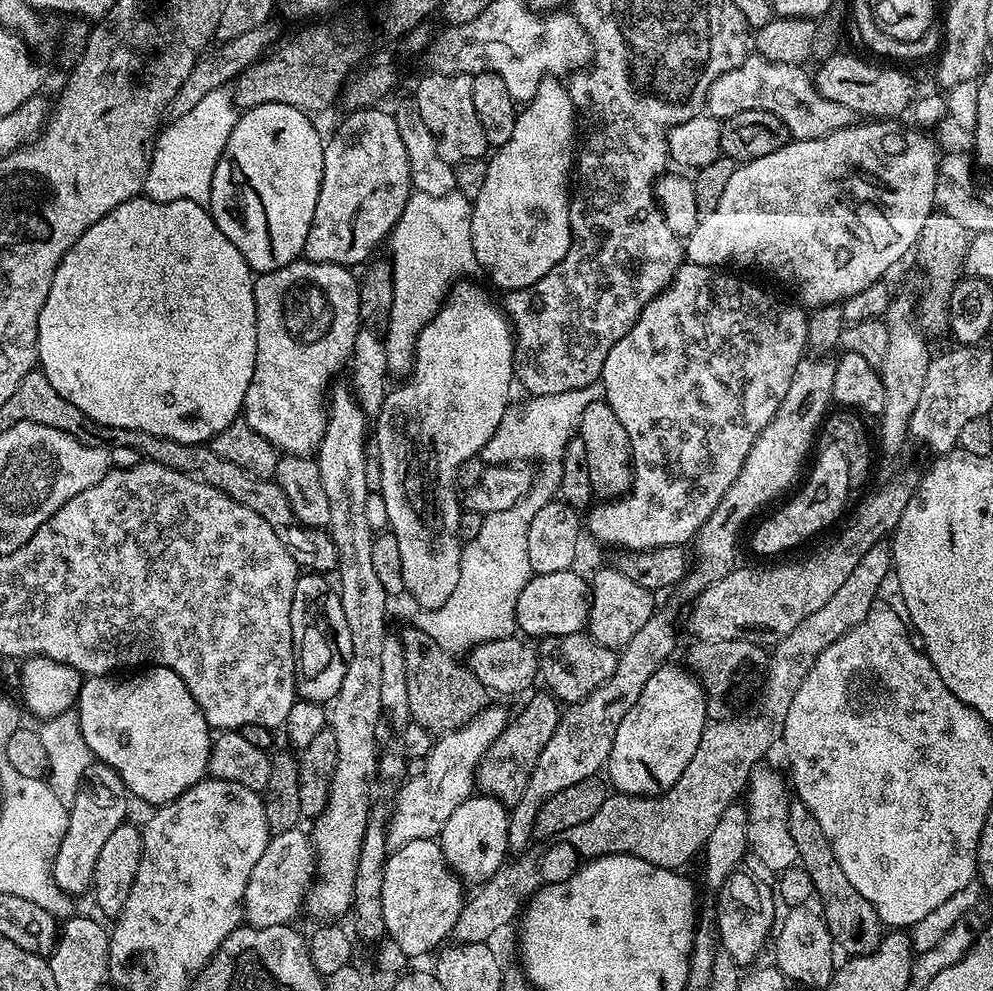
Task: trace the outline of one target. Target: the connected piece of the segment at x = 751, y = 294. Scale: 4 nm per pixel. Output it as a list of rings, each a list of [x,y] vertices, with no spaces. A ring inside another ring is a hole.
[[[687,262],[681,264],[680,269],[676,271],[676,277],[645,306],[632,329],[614,344],[610,354],[606,356],[602,377],[604,400],[610,406],[610,410],[618,414],[618,422],[626,426],[626,434],[630,438],[632,486],[623,496],[600,502],[597,508],[589,510],[588,516],[586,512],[586,532],[587,535],[589,532],[594,539],[616,548],[612,550],[646,552],[654,548],[664,548],[667,544],[684,546],[687,545],[687,540],[688,543],[695,541],[696,533],[710,518],[711,512],[721,502],[726,490],[730,490],[731,484],[738,478],[755,440],[776,417],[782,398],[786,398],[786,390],[790,390],[794,370],[806,355],[806,349],[809,347],[807,338],[809,313],[803,307],[795,303],[787,304],[786,301],[779,300],[774,293],[767,292],[766,289],[759,288],[748,280],[739,280],[728,272],[731,271],[721,270],[719,267],[707,268],[701,264]]]

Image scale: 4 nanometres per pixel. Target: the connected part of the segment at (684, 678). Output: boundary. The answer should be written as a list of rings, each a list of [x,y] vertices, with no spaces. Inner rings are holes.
[[[669,662],[654,670],[638,702],[634,702],[626,718],[622,718],[618,726],[618,734],[614,734],[614,746],[610,750],[606,765],[609,776],[607,779],[617,793],[632,796],[660,796],[678,782],[686,766],[690,765],[694,752],[698,750],[699,739],[702,738],[705,725],[709,723],[708,695],[695,675],[687,667],[684,668],[679,668],[676,662]]]

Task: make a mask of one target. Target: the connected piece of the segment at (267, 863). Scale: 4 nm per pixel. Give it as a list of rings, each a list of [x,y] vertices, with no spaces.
[[[299,827],[286,830],[284,833],[275,834],[269,839],[262,858],[258,858],[254,870],[250,870],[250,882],[246,882],[244,891],[243,919],[251,927],[265,928],[266,926],[278,926],[279,924],[291,925],[306,904],[309,888],[316,874],[316,853],[312,851],[312,841],[307,831],[300,832]]]

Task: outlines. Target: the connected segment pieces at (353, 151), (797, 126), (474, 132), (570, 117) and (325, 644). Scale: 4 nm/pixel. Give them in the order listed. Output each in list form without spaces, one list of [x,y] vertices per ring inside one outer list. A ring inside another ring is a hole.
[[[373,106],[371,108],[360,108],[357,112],[347,113],[343,118],[344,121],[336,128],[333,134],[324,146],[324,177],[322,178],[322,186],[318,194],[318,206],[314,206],[314,218],[310,226],[310,234],[304,243],[303,255],[307,259],[318,262],[319,264],[343,264],[345,266],[353,266],[352,264],[360,264],[380,243],[389,239],[390,233],[395,228],[396,223],[400,221],[402,210],[406,206],[408,197],[412,195],[414,189],[412,187],[412,179],[410,178],[410,162],[406,158],[406,146],[402,146],[402,137],[398,135],[398,122],[395,115],[391,111],[383,112],[383,107]]]
[[[749,58],[717,80],[714,92],[715,95],[720,95],[720,104],[725,108],[725,113],[745,110],[773,112],[786,125],[792,140],[822,138],[857,123],[857,113],[852,112],[850,106],[842,106],[842,102],[830,102],[830,98],[822,98],[813,77],[809,73],[807,76],[804,71],[799,64],[775,64],[769,60]]]
[[[429,71],[427,75],[421,78],[420,85],[416,88],[414,103],[418,114],[422,114],[422,122],[426,122],[426,127],[430,129],[434,146],[438,146],[438,154],[453,166],[485,159],[489,155],[490,146],[486,142],[486,134],[482,134],[482,122],[478,122],[478,113],[474,111],[470,91],[472,76],[435,71]]]
[[[545,78],[538,86],[534,98],[517,111],[510,142],[495,149],[487,161],[486,182],[472,206],[472,241],[477,265],[482,272],[484,268],[485,274],[503,290],[525,288],[538,282],[538,278],[550,274],[550,270],[562,262],[570,246],[572,231],[568,221],[568,202],[570,177],[574,172],[574,141],[577,136],[578,117],[565,81]]]
[[[309,573],[297,577],[291,603],[292,643],[297,652],[297,693],[306,700],[328,702],[341,688],[353,647],[339,593],[334,590],[329,592],[327,580],[320,577],[323,575]]]

